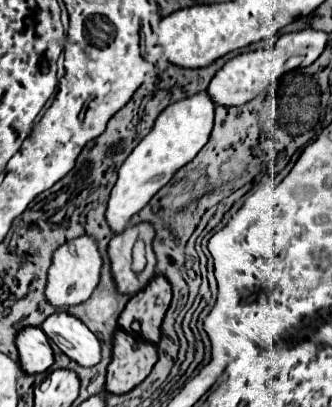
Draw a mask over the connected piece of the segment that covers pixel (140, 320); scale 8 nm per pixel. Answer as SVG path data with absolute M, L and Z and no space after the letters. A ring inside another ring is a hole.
M156 275L146 289L142 289L128 301L126 309L118 317L118 327L128 331L130 335L138 335L144 341L156 345L160 341L160 323L170 305L170 299L172 299L170 283L162 275ZM134 321L140 325L142 333L132 331Z

